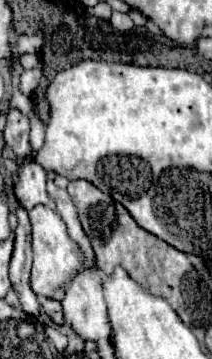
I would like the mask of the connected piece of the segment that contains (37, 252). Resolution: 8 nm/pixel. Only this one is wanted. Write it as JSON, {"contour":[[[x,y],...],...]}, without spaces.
{"contour":[[[37,205],[29,211],[31,227],[33,227],[33,267],[31,267],[31,289],[39,297],[61,301],[65,297],[65,291],[73,277],[81,269],[81,249],[77,249],[77,243],[71,241],[67,235],[65,223],[53,211],[51,207]]]}

